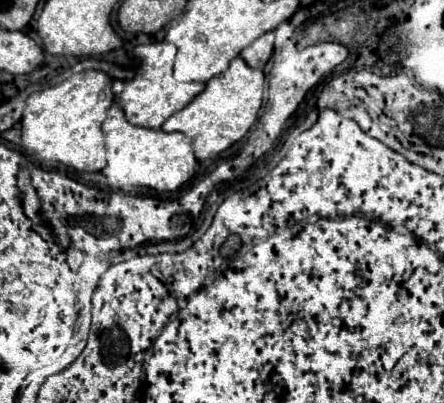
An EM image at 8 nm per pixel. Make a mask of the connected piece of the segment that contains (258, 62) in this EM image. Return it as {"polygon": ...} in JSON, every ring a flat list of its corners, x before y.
{"polygon":[[269,31,265,35,261,35,257,41,253,41,247,49,241,51,241,59,245,59,245,63,249,67,255,67,255,69,263,69,265,63,271,59,273,55,273,39,275,39,275,33]]}

